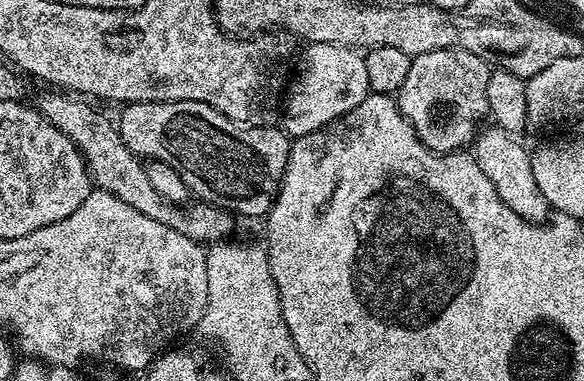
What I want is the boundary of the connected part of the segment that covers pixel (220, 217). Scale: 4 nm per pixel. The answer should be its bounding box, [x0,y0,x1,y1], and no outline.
[38,92,237,244]

